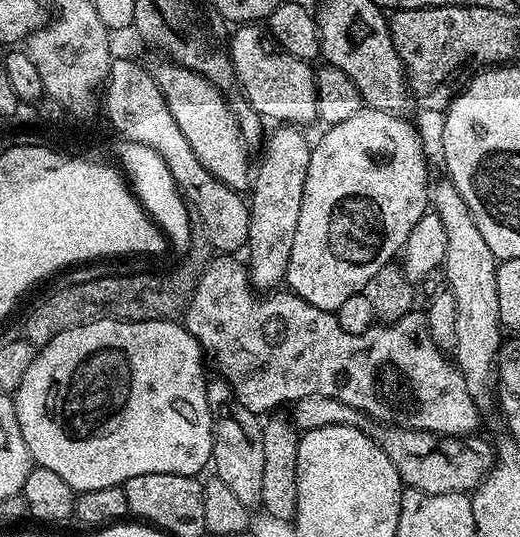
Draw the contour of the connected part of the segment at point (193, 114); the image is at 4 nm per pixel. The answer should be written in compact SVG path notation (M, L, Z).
M170 60L159 61L163 62L150 67L151 75L157 88L161 88L161 92L165 96L169 112L173 112L173 120L177 120L177 128L181 128L185 140L189 140L189 146L193 148L193 152L197 152L197 158L205 164L205 168L209 168L209 172L213 172L213 176L217 176L217 180L221 180L221 184L240 192L246 191L253 182L253 162L247 159L249 144L243 138L239 119L235 117L232 103L230 101L227 103L223 99L226 98L224 91L209 80L205 80L205 76L201 76L181 64Z

